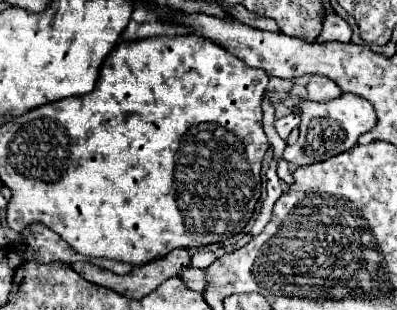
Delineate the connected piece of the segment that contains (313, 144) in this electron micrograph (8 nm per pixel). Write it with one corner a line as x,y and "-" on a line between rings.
342,94
340,98
332,100
332,102
298,102
296,104
298,116
300,116
300,136
296,140
296,144
290,144
284,148
282,152
282,160
292,162
296,166
304,166
304,164
316,164
322,160
328,160
332,156
338,156
346,150
350,150
356,140
366,134
368,130
372,130
376,126
376,112
370,106
368,100
354,96
354,94

